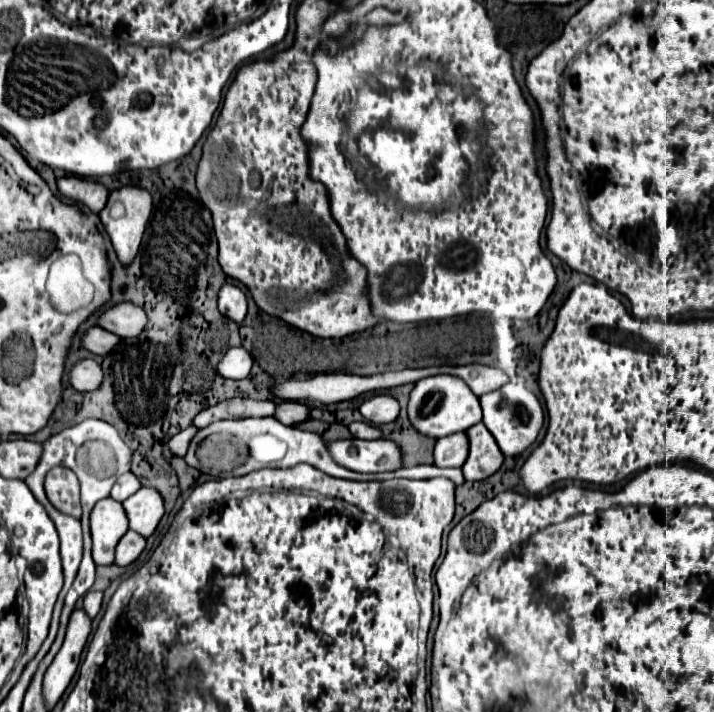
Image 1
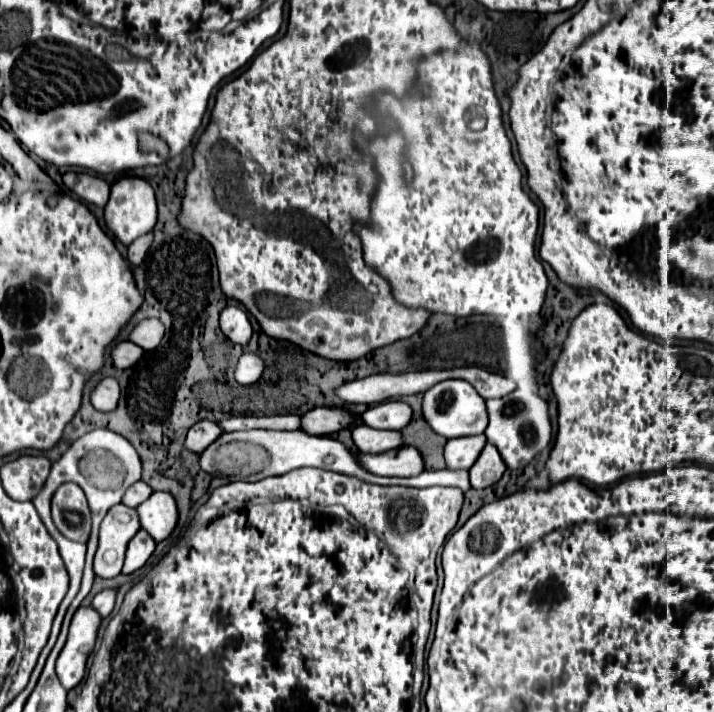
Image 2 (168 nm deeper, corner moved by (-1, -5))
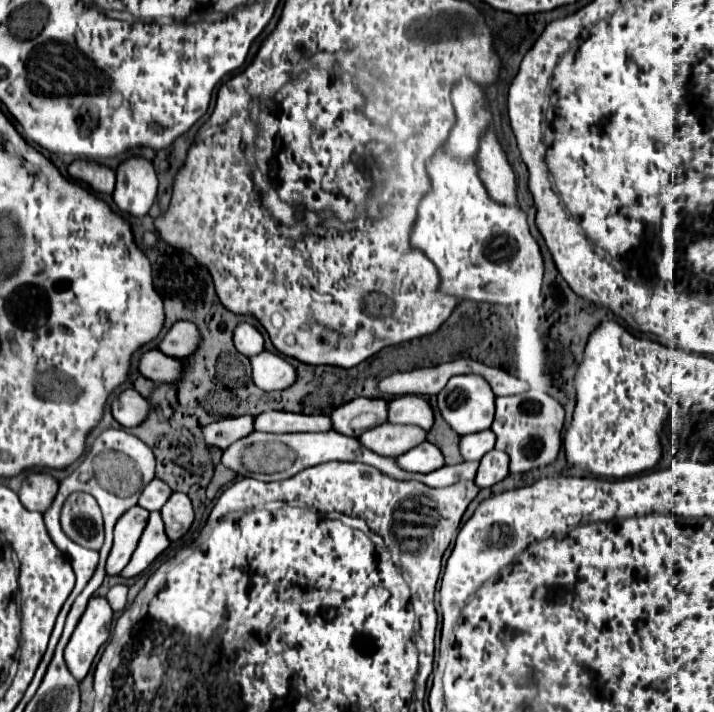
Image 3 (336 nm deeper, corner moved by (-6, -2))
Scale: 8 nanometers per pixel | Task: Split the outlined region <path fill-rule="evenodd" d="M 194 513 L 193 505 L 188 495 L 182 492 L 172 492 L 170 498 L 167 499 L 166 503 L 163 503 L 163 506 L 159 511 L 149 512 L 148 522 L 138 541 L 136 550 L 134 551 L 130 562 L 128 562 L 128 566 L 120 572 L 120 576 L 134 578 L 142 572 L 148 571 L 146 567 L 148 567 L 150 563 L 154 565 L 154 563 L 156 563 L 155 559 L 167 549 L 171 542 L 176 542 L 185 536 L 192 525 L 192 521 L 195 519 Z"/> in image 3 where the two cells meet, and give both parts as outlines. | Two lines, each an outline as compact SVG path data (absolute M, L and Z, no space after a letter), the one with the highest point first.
M172 492L170 498L159 509L164 523L165 533L171 542L180 540L190 529L195 512L188 495L182 492Z
M159 511L149 512L148 522L144 528L136 550L128 566L120 572L121 577L134 578L142 572L148 571L146 567L154 565L155 559L170 545L171 540L165 533L164 523Z

